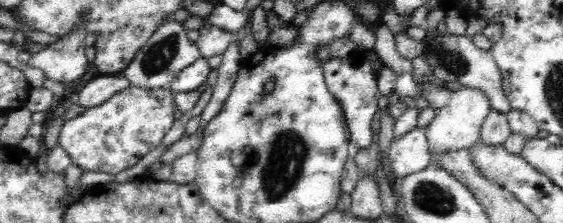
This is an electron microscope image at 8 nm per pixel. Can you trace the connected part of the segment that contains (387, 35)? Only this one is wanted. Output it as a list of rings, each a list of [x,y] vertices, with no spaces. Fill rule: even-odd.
[[[383,22],[376,26],[374,34],[375,46],[373,49],[379,57],[378,64],[390,68],[397,76],[410,73],[412,62],[402,58],[396,51],[393,33]]]

